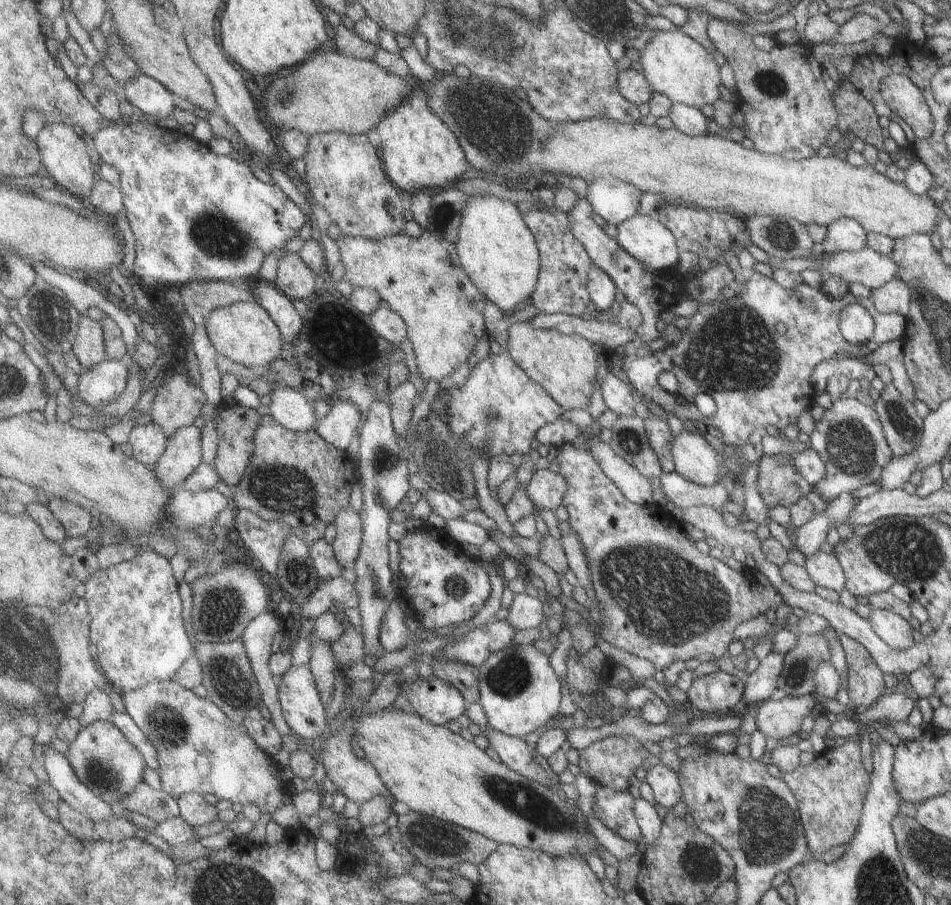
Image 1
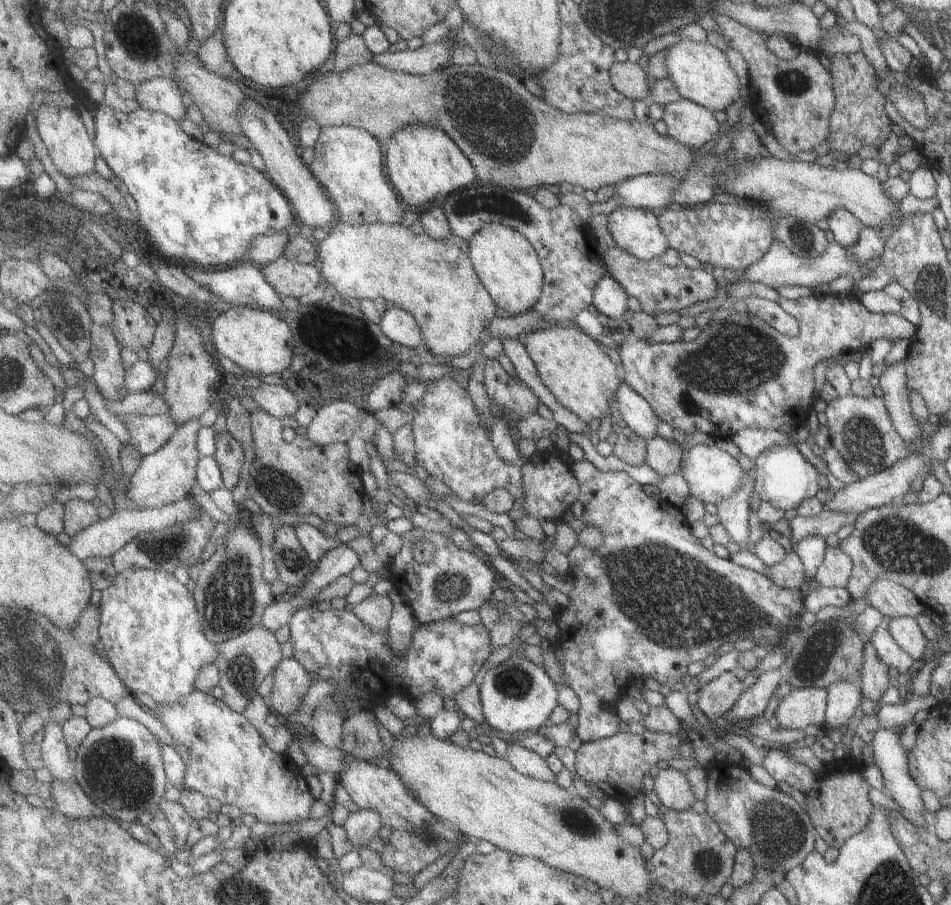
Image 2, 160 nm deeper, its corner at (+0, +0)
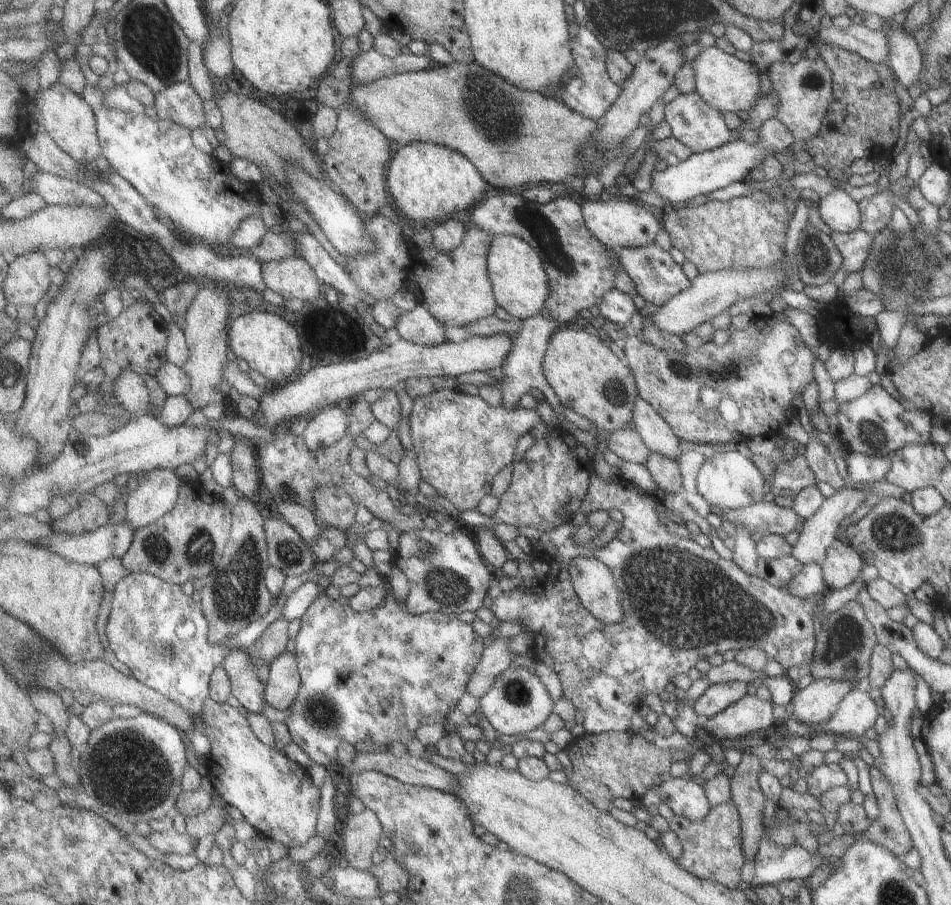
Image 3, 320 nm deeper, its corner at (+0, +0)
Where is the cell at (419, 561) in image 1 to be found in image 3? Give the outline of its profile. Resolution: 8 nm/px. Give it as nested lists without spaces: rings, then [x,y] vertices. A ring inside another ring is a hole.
[[[458,525],[452,533],[445,534],[439,529],[413,529],[400,535],[400,546],[392,558],[410,578],[410,591],[406,606],[410,613],[420,615],[428,612],[444,612],[459,615],[465,610],[478,611],[487,598],[489,582],[497,575],[483,562],[477,545],[469,534],[461,532]],[[422,543],[428,545],[428,553],[421,556]]]

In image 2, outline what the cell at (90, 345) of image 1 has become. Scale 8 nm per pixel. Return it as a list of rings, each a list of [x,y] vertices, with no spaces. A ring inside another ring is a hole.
[[[93,324],[91,336],[93,346],[90,358],[95,366],[92,378],[107,400],[123,400],[130,392],[125,388],[126,366],[121,344],[107,325]]]

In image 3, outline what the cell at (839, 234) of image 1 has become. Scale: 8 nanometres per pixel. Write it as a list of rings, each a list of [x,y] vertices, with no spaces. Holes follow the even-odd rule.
[[[833,189],[815,203],[821,220],[831,231],[848,233],[859,229],[861,222],[858,204],[847,193]]]

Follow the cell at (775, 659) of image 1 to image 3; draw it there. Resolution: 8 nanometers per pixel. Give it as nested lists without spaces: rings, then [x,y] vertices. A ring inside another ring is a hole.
[[[752,690],[747,697],[743,697],[735,705],[708,719],[703,729],[713,736],[713,740],[739,741],[751,732],[779,726],[774,717],[774,708],[773,701],[759,698]]]

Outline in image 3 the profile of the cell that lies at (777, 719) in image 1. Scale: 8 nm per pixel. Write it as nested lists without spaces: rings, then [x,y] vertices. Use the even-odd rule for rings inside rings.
[[[819,679],[795,689],[789,700],[795,721],[815,725],[827,721],[857,682]]]

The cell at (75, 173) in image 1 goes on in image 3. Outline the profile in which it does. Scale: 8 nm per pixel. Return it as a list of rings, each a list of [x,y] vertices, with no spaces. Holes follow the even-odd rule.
[[[56,81],[36,96],[40,109],[37,120],[42,130],[49,133],[55,142],[81,163],[95,161],[102,153],[98,134],[96,108],[91,108],[83,96]]]

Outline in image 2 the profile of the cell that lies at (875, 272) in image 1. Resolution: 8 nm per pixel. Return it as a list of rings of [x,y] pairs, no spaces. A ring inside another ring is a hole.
[[[777,241],[759,262],[745,269],[741,276],[738,276],[737,273],[737,279],[733,283],[743,281],[755,284],[755,282],[759,282],[773,289],[781,286],[781,284],[785,284],[785,286],[801,285],[813,287],[821,283],[829,283],[838,276],[845,274],[849,274],[853,282],[855,282],[863,275],[866,275],[861,272],[861,267],[862,265],[849,255],[845,248],[840,247],[835,241],[829,243],[828,248],[815,258],[798,257],[789,249],[786,249],[783,242]]]

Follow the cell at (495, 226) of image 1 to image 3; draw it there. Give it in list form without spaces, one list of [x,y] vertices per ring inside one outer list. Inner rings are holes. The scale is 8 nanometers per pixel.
[[[495,235],[488,254],[488,269],[496,301],[507,313],[527,320],[543,312],[552,294],[550,278],[544,267],[544,259],[526,240],[515,235]]]

